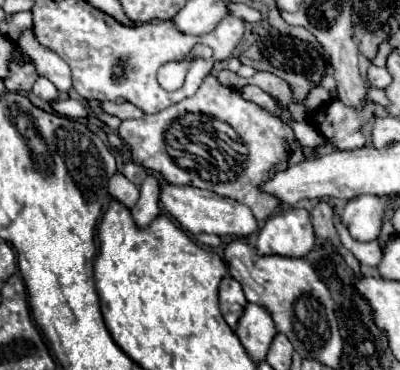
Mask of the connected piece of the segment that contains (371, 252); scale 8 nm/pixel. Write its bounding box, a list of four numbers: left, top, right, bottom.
[334,214,383,267]

